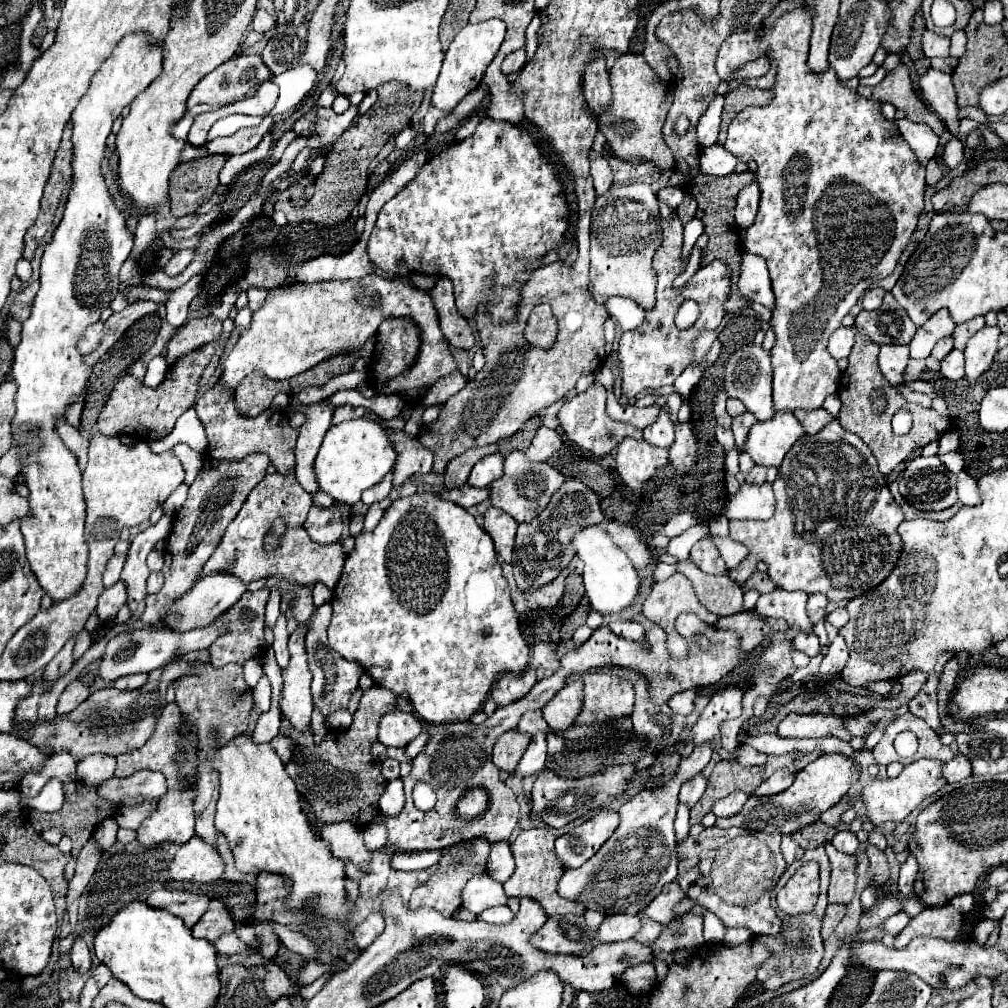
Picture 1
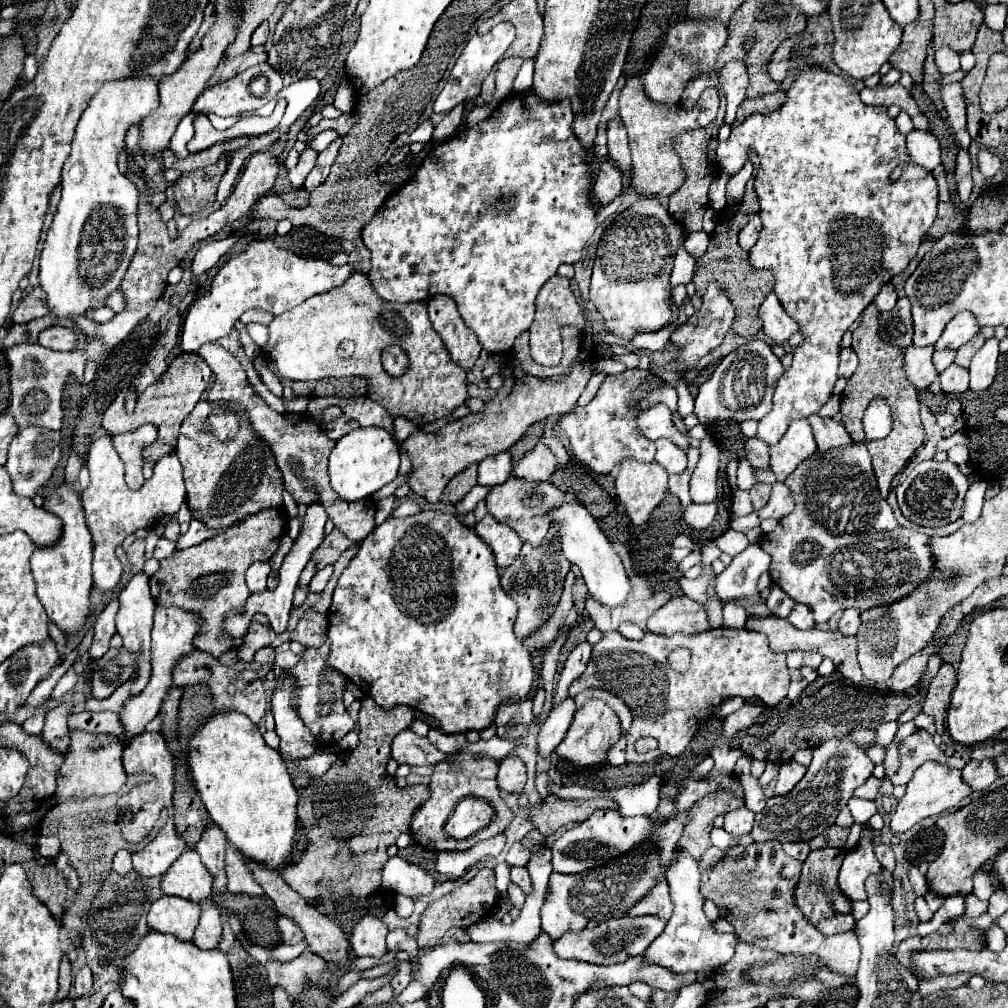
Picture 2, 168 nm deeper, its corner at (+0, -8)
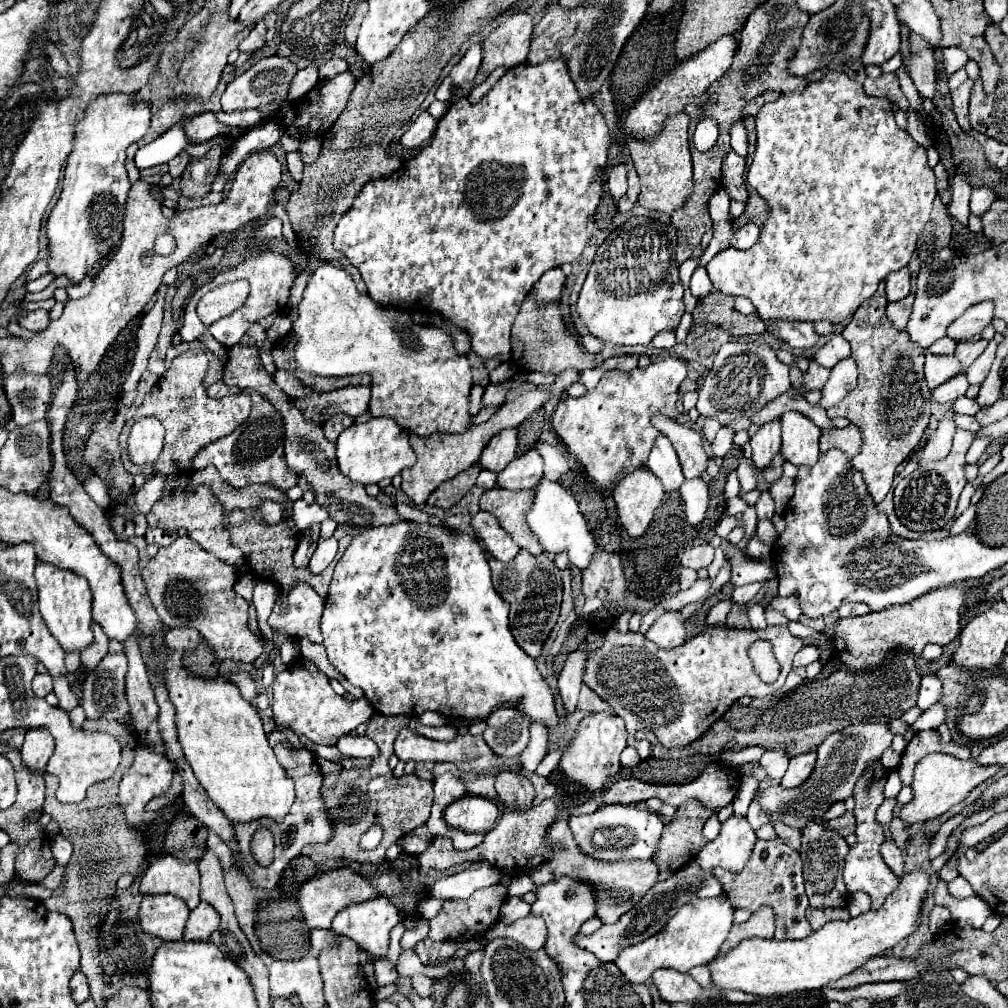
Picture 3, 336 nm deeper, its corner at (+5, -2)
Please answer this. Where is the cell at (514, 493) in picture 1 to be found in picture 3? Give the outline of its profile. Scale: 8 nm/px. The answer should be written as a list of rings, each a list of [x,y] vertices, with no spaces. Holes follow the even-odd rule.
[[[494,487],[482,493],[480,509],[492,513],[520,549],[526,549],[532,555],[540,555],[544,549],[524,519],[524,511],[528,511],[530,501],[532,491],[502,491],[500,487]]]

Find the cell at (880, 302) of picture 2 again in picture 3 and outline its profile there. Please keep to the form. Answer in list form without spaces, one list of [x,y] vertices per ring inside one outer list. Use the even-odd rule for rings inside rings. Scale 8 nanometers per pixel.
[[[908,267],[894,271],[892,275],[886,277],[888,301],[900,301],[900,299],[908,297],[908,293],[910,293],[910,271],[908,271]]]

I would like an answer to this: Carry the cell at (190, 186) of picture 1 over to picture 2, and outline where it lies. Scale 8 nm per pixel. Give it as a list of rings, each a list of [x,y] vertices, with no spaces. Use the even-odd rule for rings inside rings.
[[[221,157],[211,167],[203,167],[203,169],[191,171],[191,173],[183,173],[171,185],[173,195],[175,195],[175,203],[183,215],[191,215],[191,213],[197,213],[197,211],[213,205],[219,179],[225,173],[225,169],[227,169],[227,159]]]

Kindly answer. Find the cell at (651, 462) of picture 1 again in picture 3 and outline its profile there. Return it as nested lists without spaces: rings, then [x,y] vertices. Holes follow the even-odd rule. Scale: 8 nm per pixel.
[[[642,467],[620,479],[612,495],[618,517],[628,535],[640,537],[650,525],[664,497],[664,489],[660,487],[660,481],[646,467]]]

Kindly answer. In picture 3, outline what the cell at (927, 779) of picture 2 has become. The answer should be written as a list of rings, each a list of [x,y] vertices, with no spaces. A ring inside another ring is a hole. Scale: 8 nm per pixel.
[[[932,753],[926,755],[914,771],[914,801],[902,807],[900,819],[906,823],[916,823],[916,821],[930,821],[930,819],[938,819],[940,815],[944,815],[950,807],[962,803],[968,793],[978,787],[980,783],[984,783],[986,779],[994,777],[1002,767],[996,765],[978,765],[976,761],[962,761],[956,759],[952,755],[944,755],[944,753]]]

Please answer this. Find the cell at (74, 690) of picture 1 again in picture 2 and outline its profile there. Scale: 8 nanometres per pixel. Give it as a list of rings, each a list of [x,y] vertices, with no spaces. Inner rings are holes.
[[[59,703],[45,717],[45,727],[41,737],[57,751],[65,753],[69,747],[69,715],[73,713],[73,703]]]

